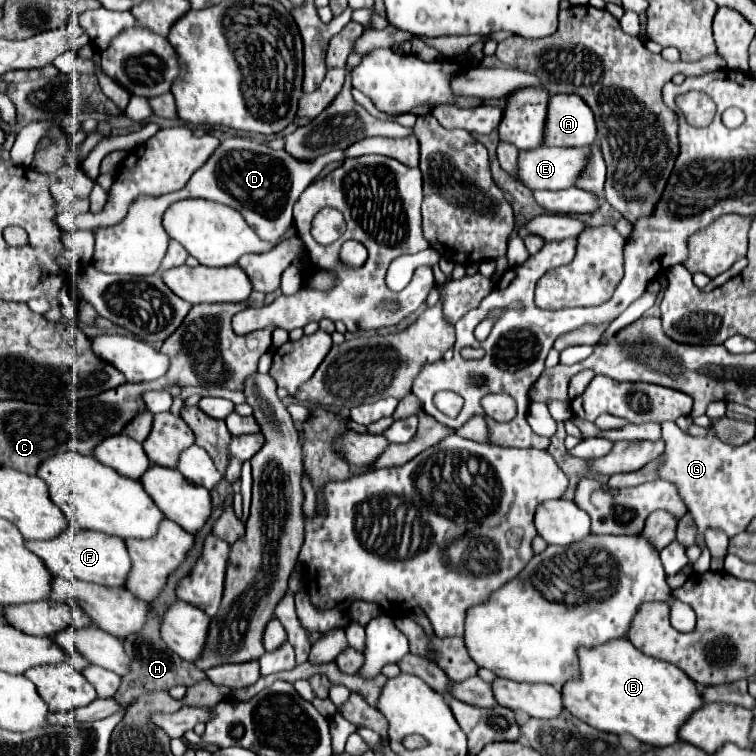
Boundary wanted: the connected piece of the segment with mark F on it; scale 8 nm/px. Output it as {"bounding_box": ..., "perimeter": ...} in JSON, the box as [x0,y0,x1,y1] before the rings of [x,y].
{"bounding_box":[26,528,132,588],"perimeter":[[[68,528],[60,538],[52,540],[30,540],[26,542],[28,550],[32,550],[36,556],[44,560],[52,576],[62,576],[68,580],[84,580],[108,588],[120,588],[126,586],[132,560],[128,558],[128,550],[124,546],[122,538],[108,536],[102,532],[92,532],[92,530],[80,530],[78,534],[74,528]]]}

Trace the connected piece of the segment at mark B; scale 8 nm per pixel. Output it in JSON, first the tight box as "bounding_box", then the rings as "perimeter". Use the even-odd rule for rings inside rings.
{"bounding_box":[562,638,704,748],"perimeter":[[[626,638],[606,646],[580,648],[580,680],[562,686],[564,706],[586,724],[612,734],[632,734],[644,744],[662,748],[680,740],[678,730],[688,716],[704,706],[702,692],[680,668],[642,654]]]}

